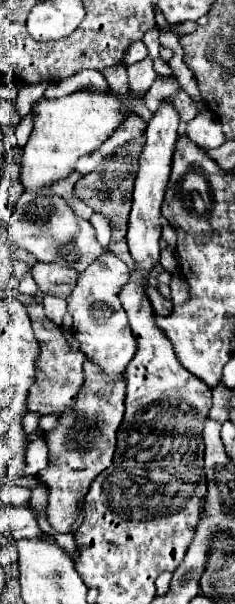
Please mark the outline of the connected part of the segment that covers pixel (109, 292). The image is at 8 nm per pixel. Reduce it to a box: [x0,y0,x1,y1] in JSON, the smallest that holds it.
[66,252,136,380]

